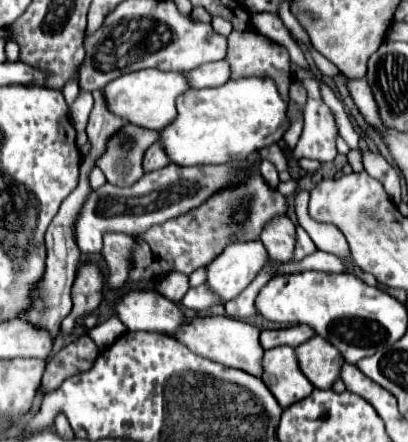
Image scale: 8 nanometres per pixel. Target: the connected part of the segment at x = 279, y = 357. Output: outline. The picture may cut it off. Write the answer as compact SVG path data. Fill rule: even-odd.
M275 347L265 351L261 379L275 395L279 405L283 405L283 409L311 395L315 389L303 375L293 347Z

